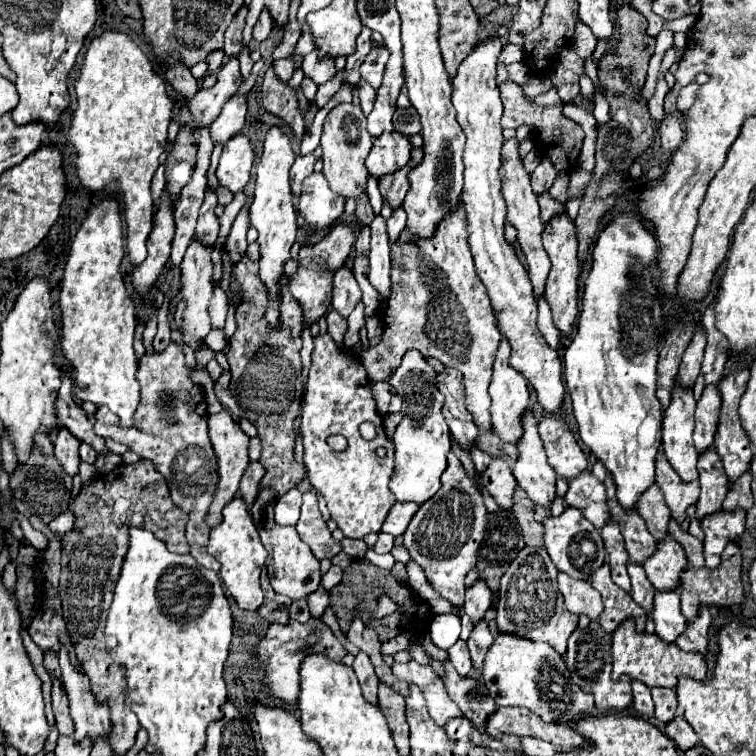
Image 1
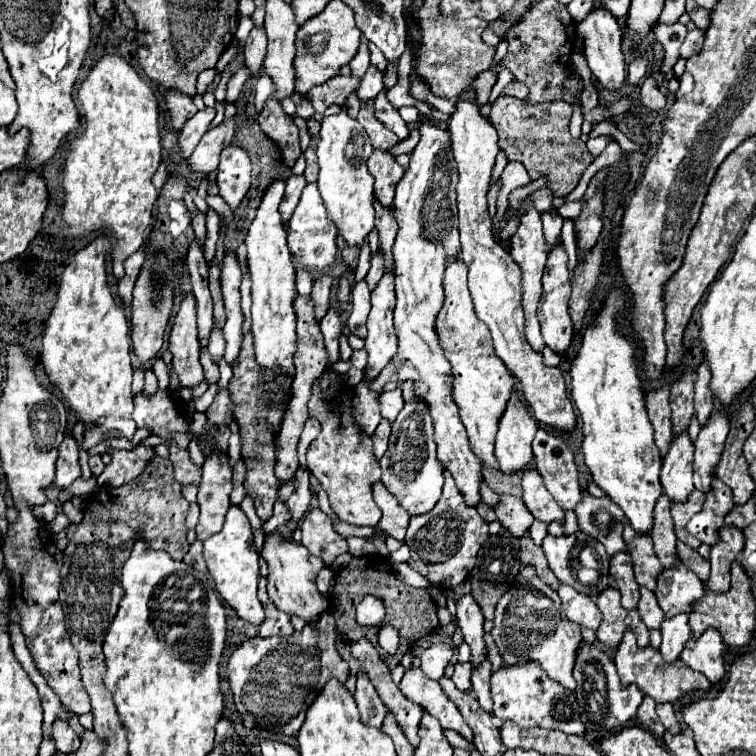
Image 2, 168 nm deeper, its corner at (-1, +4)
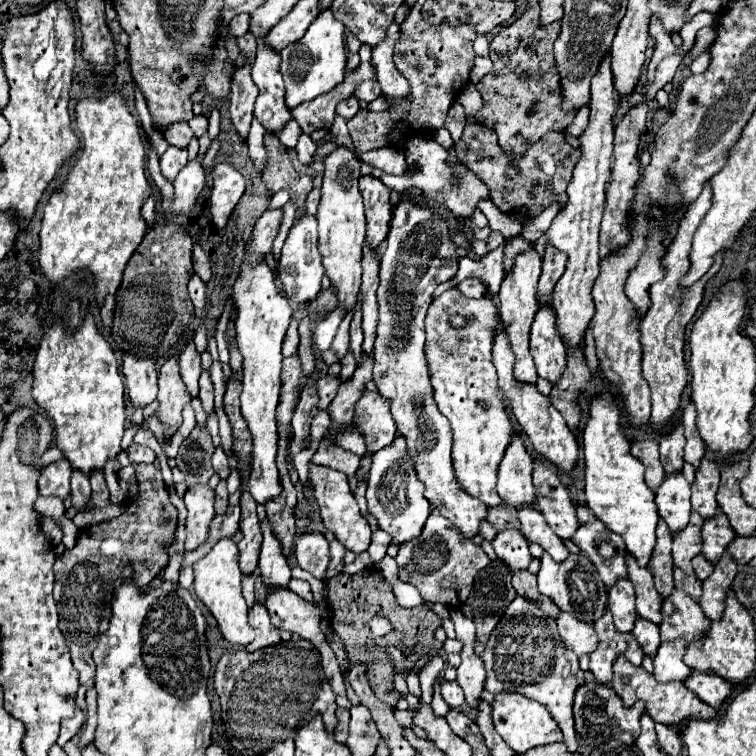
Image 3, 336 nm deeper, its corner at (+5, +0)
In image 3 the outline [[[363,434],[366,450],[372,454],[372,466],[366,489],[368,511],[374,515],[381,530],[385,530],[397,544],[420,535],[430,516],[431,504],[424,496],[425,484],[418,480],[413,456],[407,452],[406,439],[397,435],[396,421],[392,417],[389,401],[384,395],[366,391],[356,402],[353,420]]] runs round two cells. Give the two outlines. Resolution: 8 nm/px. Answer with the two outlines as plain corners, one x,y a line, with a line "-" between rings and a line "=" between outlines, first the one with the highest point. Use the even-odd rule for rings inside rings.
366,391
360,401
356,402
353,423
363,434
366,450
371,454
391,445
397,435
389,401
379,393
373,395
=
396,435
391,445
372,454
372,466
366,489
368,511
374,515
381,530
385,530
397,544
420,535
430,516
431,504
424,496
425,484
418,480
413,456
407,452
406,439

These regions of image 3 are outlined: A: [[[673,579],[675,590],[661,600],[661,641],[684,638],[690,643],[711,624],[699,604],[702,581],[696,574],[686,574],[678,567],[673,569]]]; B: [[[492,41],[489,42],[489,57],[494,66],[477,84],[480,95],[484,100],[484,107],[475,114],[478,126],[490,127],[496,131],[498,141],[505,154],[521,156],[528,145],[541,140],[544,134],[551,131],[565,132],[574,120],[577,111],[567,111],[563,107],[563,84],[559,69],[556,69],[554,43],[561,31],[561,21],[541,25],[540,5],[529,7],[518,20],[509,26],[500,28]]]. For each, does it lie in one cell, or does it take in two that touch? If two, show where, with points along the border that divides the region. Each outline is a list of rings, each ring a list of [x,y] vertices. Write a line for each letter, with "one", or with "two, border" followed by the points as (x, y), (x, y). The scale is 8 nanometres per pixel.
A: two, border (675, 588), (683, 589), (698, 601)
B: one

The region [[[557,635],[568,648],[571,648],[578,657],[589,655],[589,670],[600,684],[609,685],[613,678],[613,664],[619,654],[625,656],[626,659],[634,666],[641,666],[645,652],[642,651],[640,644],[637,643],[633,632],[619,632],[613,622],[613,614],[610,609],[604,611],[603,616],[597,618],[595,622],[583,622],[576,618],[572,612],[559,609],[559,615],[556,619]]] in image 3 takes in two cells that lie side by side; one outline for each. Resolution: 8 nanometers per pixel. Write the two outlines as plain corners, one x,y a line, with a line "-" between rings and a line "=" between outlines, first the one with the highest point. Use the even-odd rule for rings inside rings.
559,609
556,624
557,635
578,657
590,655
597,648
599,637
593,623
583,622
572,612
=
610,609
604,611
603,616
593,622
598,633
597,648
590,653
589,670
600,684
609,685
613,678
613,664
619,654
634,666
641,666
645,652
637,643
633,632
619,632
613,622
613,614

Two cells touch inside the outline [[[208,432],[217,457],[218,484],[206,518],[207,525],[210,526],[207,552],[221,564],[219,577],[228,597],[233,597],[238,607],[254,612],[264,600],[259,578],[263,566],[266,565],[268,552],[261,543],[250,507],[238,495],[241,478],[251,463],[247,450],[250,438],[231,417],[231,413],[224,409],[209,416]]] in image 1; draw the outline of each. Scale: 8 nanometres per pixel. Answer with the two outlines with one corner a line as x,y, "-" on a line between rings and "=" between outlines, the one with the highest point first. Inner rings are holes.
223,409
221,412
211,414
208,419
208,432
217,457
218,473
216,492
214,493
213,503
209,507
208,518
206,518
207,525
212,529
217,526
217,523
221,523
224,506
238,495
241,478
251,462
249,461
249,452
247,450
250,438
243,432
238,422
235,422
235,419
231,417
231,413
=
240,495
233,497
224,506
221,523
210,529
207,552
221,564
219,577
228,597
233,597
238,607
244,608
245,611
257,611
264,600
259,578
263,566
266,565
268,552
253,523
250,507
240,499

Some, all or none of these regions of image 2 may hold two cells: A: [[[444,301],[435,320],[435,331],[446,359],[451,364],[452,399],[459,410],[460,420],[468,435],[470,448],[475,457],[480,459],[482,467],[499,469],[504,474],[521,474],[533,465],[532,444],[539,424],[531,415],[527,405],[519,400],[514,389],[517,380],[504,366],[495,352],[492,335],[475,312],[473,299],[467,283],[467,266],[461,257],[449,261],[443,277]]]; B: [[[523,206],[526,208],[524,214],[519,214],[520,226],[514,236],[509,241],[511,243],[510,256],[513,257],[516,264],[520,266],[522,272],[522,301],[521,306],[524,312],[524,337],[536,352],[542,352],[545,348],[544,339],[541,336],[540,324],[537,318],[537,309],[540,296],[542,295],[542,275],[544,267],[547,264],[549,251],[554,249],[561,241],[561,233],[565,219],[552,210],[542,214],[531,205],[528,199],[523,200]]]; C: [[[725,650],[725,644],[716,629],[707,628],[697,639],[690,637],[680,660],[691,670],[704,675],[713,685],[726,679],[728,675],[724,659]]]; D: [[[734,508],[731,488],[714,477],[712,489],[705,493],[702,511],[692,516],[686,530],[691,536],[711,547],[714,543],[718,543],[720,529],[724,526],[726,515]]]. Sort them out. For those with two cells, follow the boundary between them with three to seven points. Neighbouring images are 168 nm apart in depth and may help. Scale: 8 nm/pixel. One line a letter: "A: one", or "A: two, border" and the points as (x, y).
A: two, border (514, 390), (498, 420), (494, 438), (494, 455), (499, 468)
B: two, border (541, 214), (542, 233), (550, 249)
C: one
D: one

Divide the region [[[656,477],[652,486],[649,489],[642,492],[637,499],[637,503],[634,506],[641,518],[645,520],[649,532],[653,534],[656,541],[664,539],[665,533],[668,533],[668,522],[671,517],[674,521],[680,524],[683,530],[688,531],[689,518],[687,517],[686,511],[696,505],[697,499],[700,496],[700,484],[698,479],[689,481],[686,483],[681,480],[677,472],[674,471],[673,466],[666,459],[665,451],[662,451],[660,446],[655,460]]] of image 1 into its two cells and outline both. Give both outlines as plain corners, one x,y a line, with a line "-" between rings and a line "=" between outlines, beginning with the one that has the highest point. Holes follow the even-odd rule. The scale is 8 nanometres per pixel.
660,446
655,460
656,477
654,484
662,492
665,497
665,503
670,508
670,514
674,521
680,524
683,530
688,531
689,518
686,511
696,505
697,499
700,496
700,484
698,479
686,483
681,480
673,466
666,459
665,451
662,451
=
653,483
649,489
642,492
634,507
645,520
649,532
653,534
656,541
664,539
665,533
668,533
668,522
672,516
657,484

